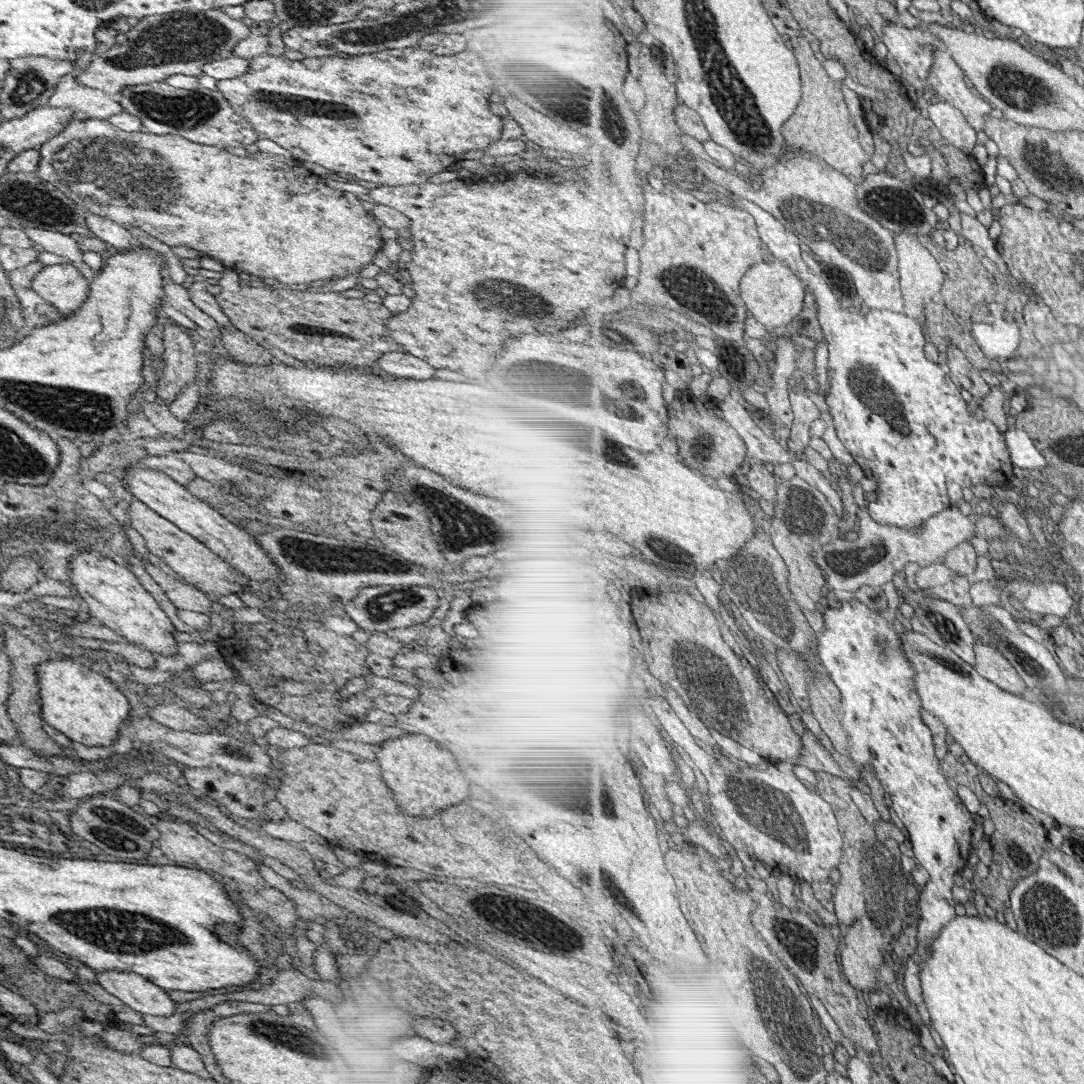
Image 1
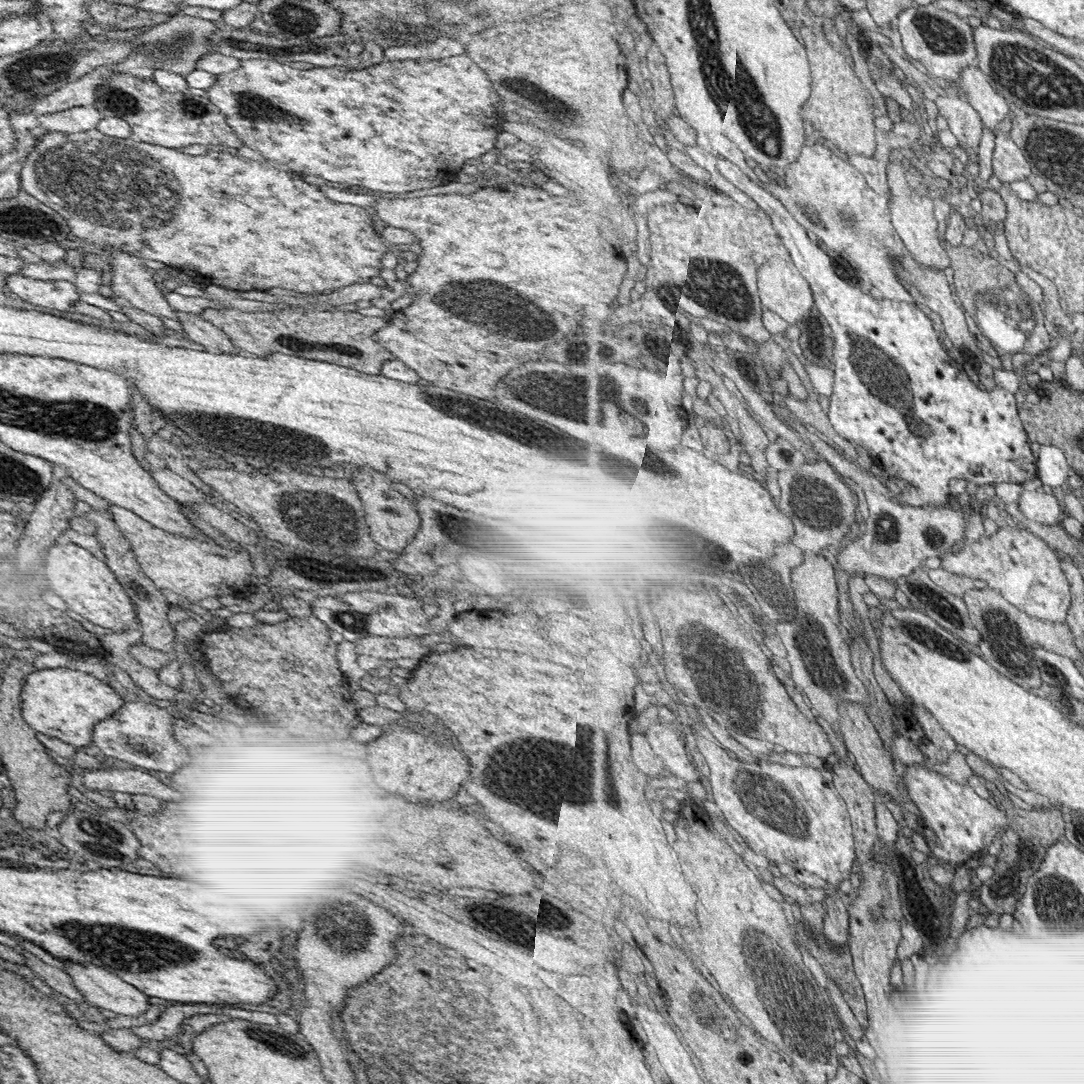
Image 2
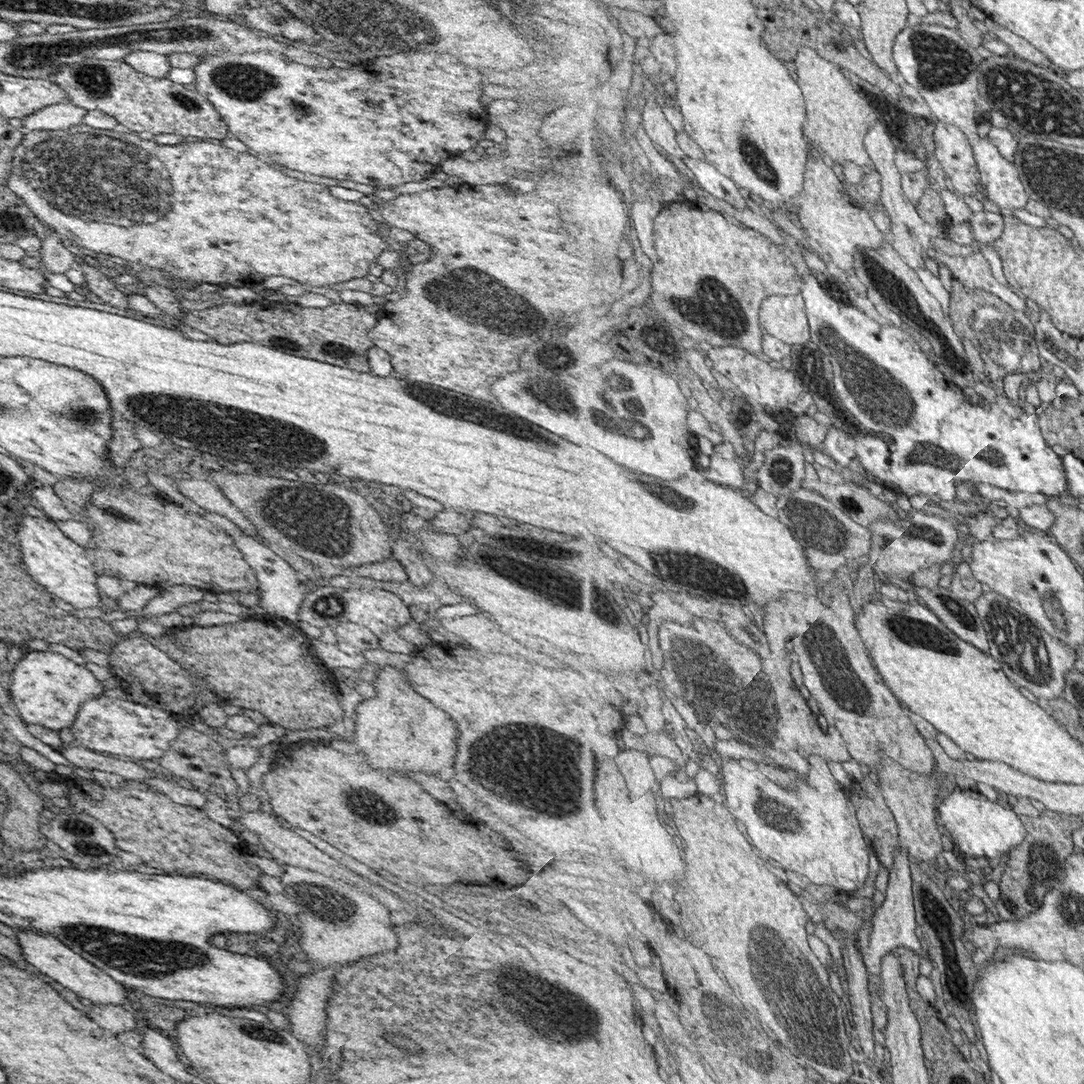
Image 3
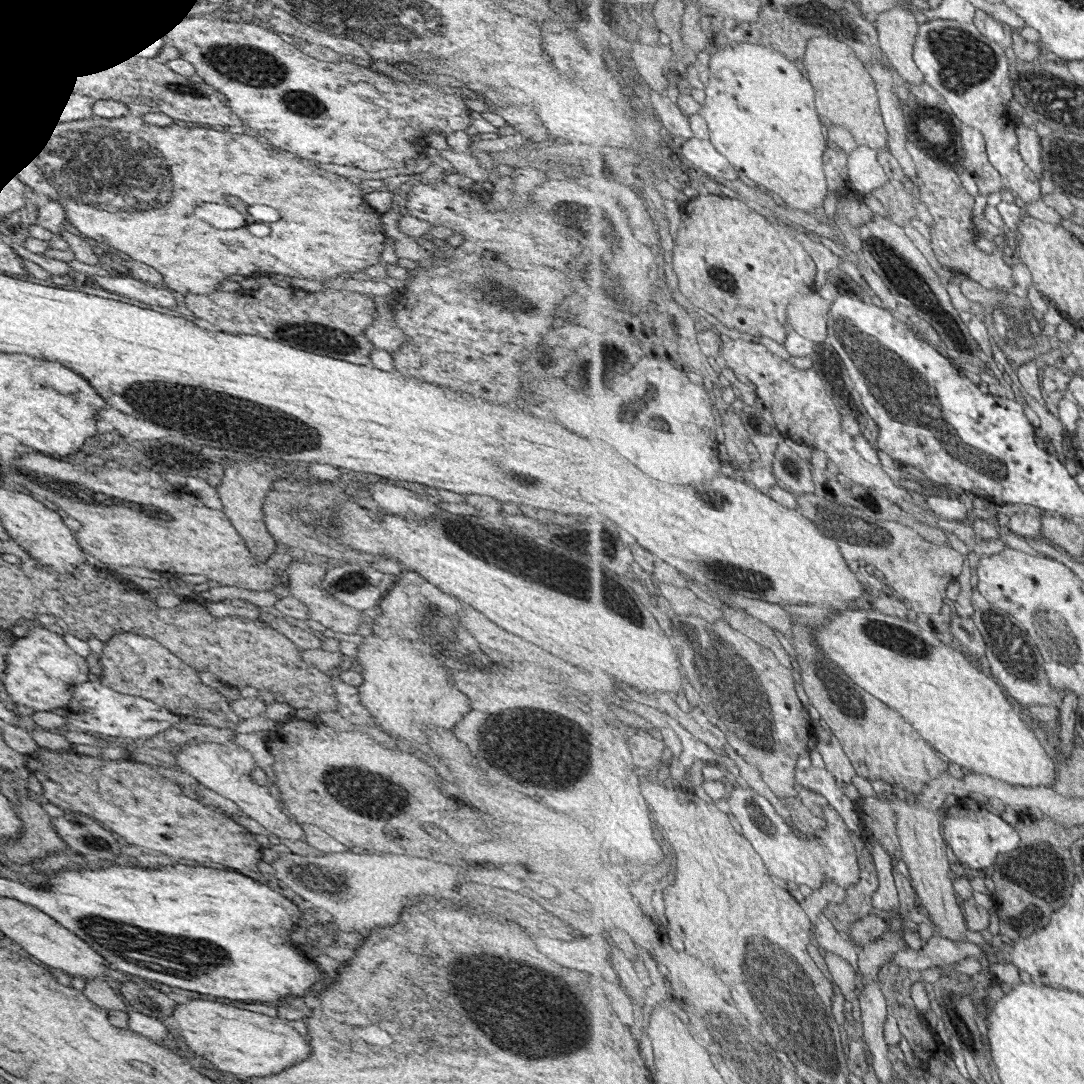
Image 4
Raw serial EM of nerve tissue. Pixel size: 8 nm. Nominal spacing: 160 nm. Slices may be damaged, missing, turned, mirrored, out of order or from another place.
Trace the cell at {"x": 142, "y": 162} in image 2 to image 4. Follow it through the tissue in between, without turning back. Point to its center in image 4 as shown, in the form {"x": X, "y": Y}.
{"x": 137, "y": 186}

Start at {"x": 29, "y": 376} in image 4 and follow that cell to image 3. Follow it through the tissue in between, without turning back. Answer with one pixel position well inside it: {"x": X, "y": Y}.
{"x": 59, "y": 419}

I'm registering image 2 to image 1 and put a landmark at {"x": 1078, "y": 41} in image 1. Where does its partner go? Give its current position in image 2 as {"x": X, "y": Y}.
{"x": 1081, "y": 29}

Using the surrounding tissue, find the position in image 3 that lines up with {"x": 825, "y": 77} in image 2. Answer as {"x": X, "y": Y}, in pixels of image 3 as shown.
{"x": 813, "y": 98}

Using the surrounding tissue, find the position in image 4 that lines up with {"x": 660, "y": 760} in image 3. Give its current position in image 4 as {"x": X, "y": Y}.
{"x": 669, "y": 751}

